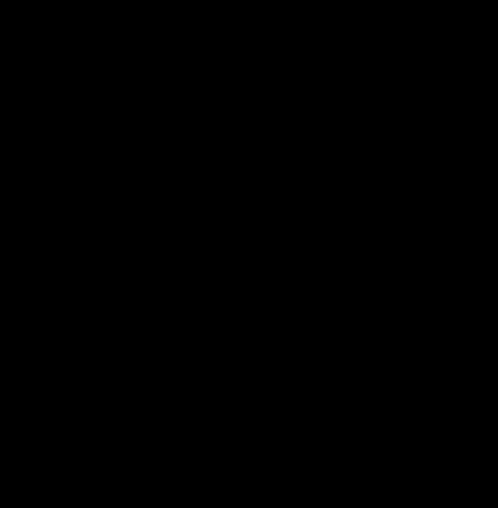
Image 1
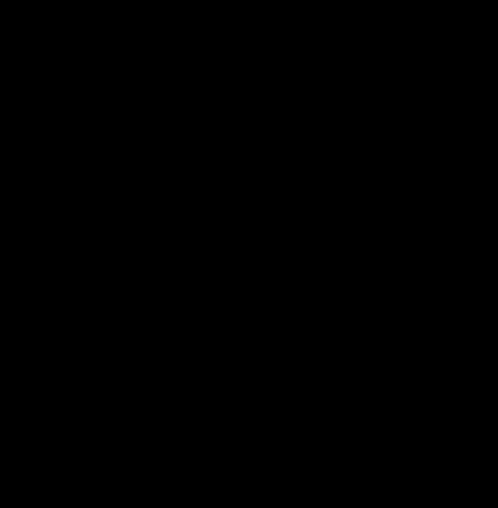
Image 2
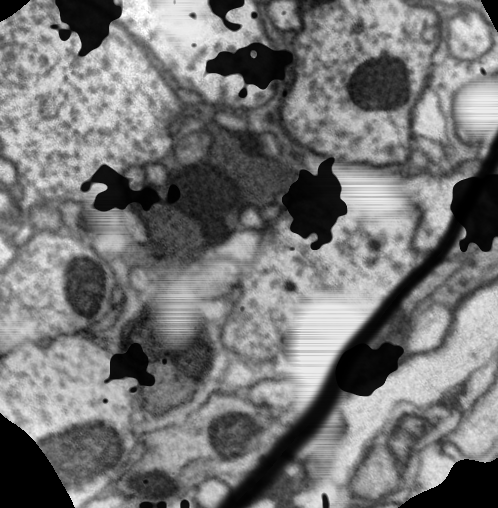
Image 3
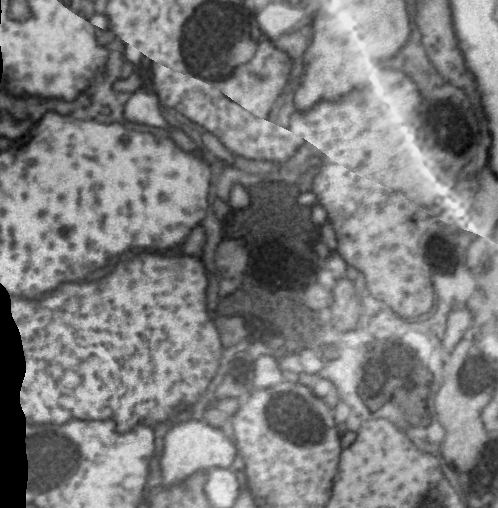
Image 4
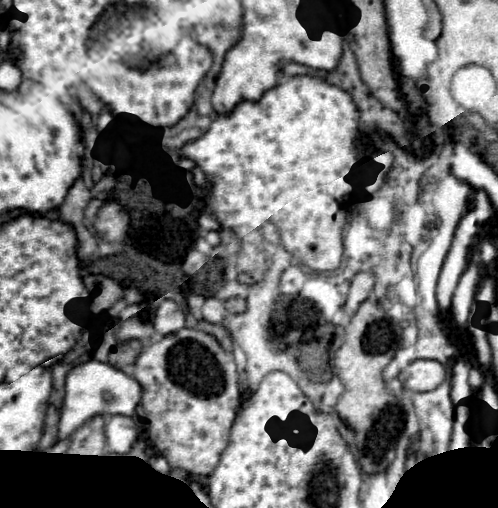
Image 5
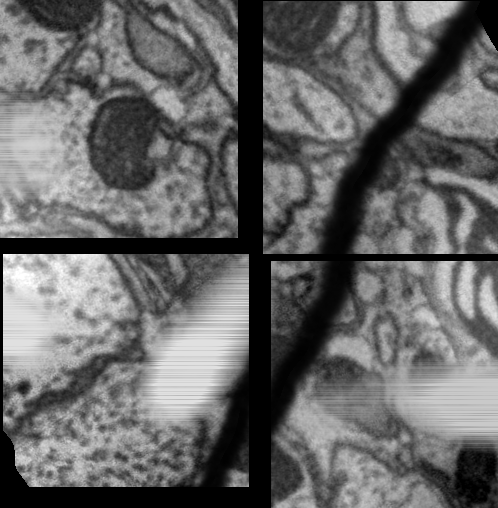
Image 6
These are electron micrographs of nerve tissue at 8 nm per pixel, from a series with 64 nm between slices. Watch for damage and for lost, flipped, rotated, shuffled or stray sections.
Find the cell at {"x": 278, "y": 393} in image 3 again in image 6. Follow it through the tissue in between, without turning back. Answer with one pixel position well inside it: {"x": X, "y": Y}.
{"x": 386, "y": 334}

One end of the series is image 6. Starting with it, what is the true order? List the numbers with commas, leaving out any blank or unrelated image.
6, 5, 4, 3

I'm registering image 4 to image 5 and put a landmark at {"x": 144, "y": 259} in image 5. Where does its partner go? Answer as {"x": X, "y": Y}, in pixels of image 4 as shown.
{"x": 269, "y": 294}

